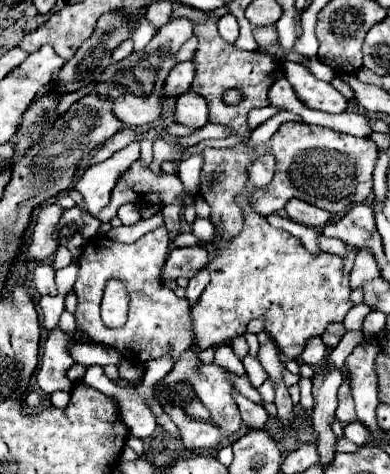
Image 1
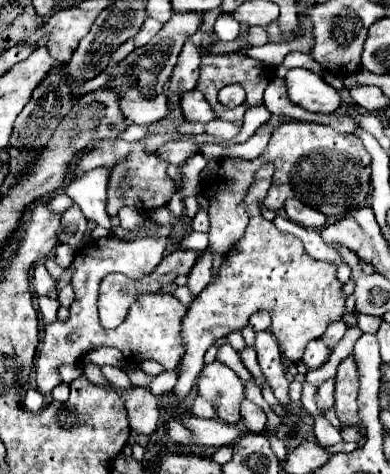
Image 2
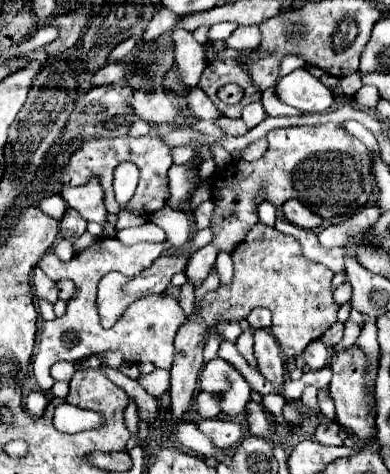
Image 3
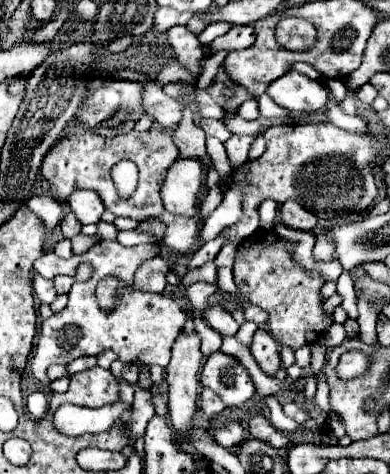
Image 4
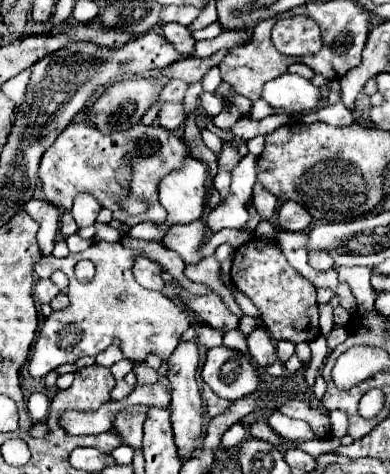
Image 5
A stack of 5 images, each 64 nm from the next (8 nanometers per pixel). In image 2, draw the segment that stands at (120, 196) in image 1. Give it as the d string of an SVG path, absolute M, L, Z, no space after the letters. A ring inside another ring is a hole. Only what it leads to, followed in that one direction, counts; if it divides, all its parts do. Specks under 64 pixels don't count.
M102 140L100 146L84 152L76 164L76 170L74 170L74 178L80 178L84 176L88 170L94 170L94 168L100 168L100 166L106 166L110 168L110 178L108 178L108 195L106 202L106 211L110 216L116 216L118 210L122 206L132 206L140 212L150 212L150 210L156 210L156 208L162 208L170 202L172 194L176 192L176 188L172 188L172 180L168 180L168 174L166 174L166 168L168 168L168 160L162 160L160 154L156 152L146 152L144 146L140 142L126 142L126 140ZM126 172L132 172L134 174L134 180L132 180L132 188L128 190L130 196L126 196L124 200L118 198L116 194L116 184L118 180L122 178L122 174Z

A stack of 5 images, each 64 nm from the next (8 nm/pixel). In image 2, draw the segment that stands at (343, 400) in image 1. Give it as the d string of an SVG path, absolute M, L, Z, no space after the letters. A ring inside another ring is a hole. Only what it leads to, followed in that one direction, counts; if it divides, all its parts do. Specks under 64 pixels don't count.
M354 356L344 358L338 366L334 408L342 426L362 426L358 418L358 370Z

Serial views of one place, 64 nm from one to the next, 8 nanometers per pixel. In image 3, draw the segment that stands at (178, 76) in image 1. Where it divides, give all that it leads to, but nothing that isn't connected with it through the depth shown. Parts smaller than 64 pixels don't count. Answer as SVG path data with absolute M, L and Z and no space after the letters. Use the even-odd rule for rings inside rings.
M174 28L170 34L176 46L174 58L176 58L178 76L184 82L184 86L194 88L206 68L206 50L200 42L194 40L192 32L184 28Z

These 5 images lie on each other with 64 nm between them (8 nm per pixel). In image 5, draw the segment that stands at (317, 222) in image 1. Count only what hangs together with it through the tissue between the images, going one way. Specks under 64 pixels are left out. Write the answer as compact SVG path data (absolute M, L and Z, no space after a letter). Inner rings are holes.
M284 202L278 210L278 228L288 232L302 232L312 224L312 216L298 202Z

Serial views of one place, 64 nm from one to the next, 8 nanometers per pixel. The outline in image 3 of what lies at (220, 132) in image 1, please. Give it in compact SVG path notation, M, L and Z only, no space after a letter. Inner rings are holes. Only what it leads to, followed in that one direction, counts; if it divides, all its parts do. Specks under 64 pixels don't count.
M220 116L216 122L222 126L222 130L228 136L242 136L242 134L248 132L248 126L244 124L242 118L226 118L226 116Z

